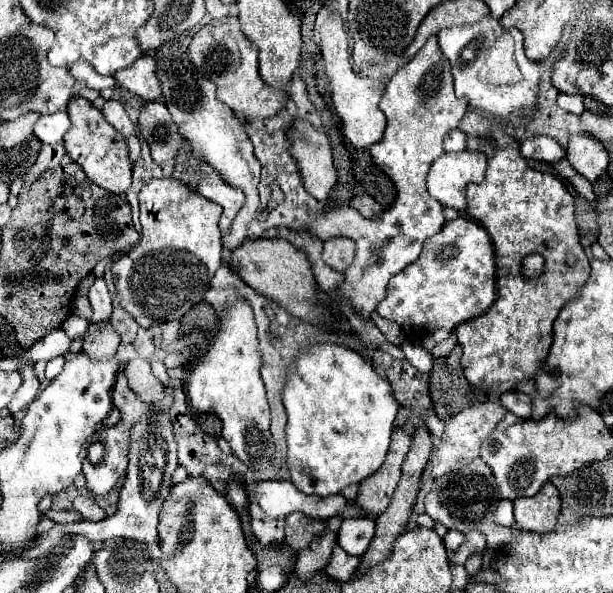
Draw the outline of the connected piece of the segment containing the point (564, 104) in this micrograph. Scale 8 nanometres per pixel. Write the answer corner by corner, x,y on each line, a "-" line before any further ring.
559,93
557,95
557,103
559,103
559,107
561,109
565,109
567,113
575,113
575,115
579,115
579,113
583,113
581,109
585,109
585,105
583,105
583,95
567,95
567,93

